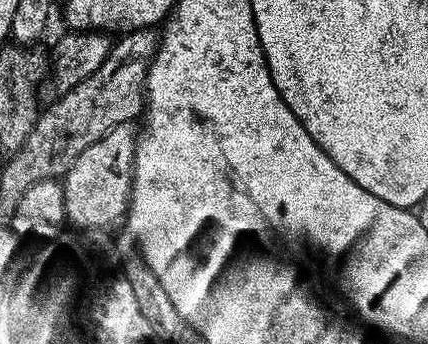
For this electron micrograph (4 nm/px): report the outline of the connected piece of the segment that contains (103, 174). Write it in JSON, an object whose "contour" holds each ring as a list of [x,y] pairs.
{"contour":[[[132,123],[115,125],[107,135],[88,146],[71,163],[60,181],[63,190],[65,218],[77,230],[105,228],[122,219],[129,210],[129,195],[133,185],[133,155],[137,145],[137,132]]]}

